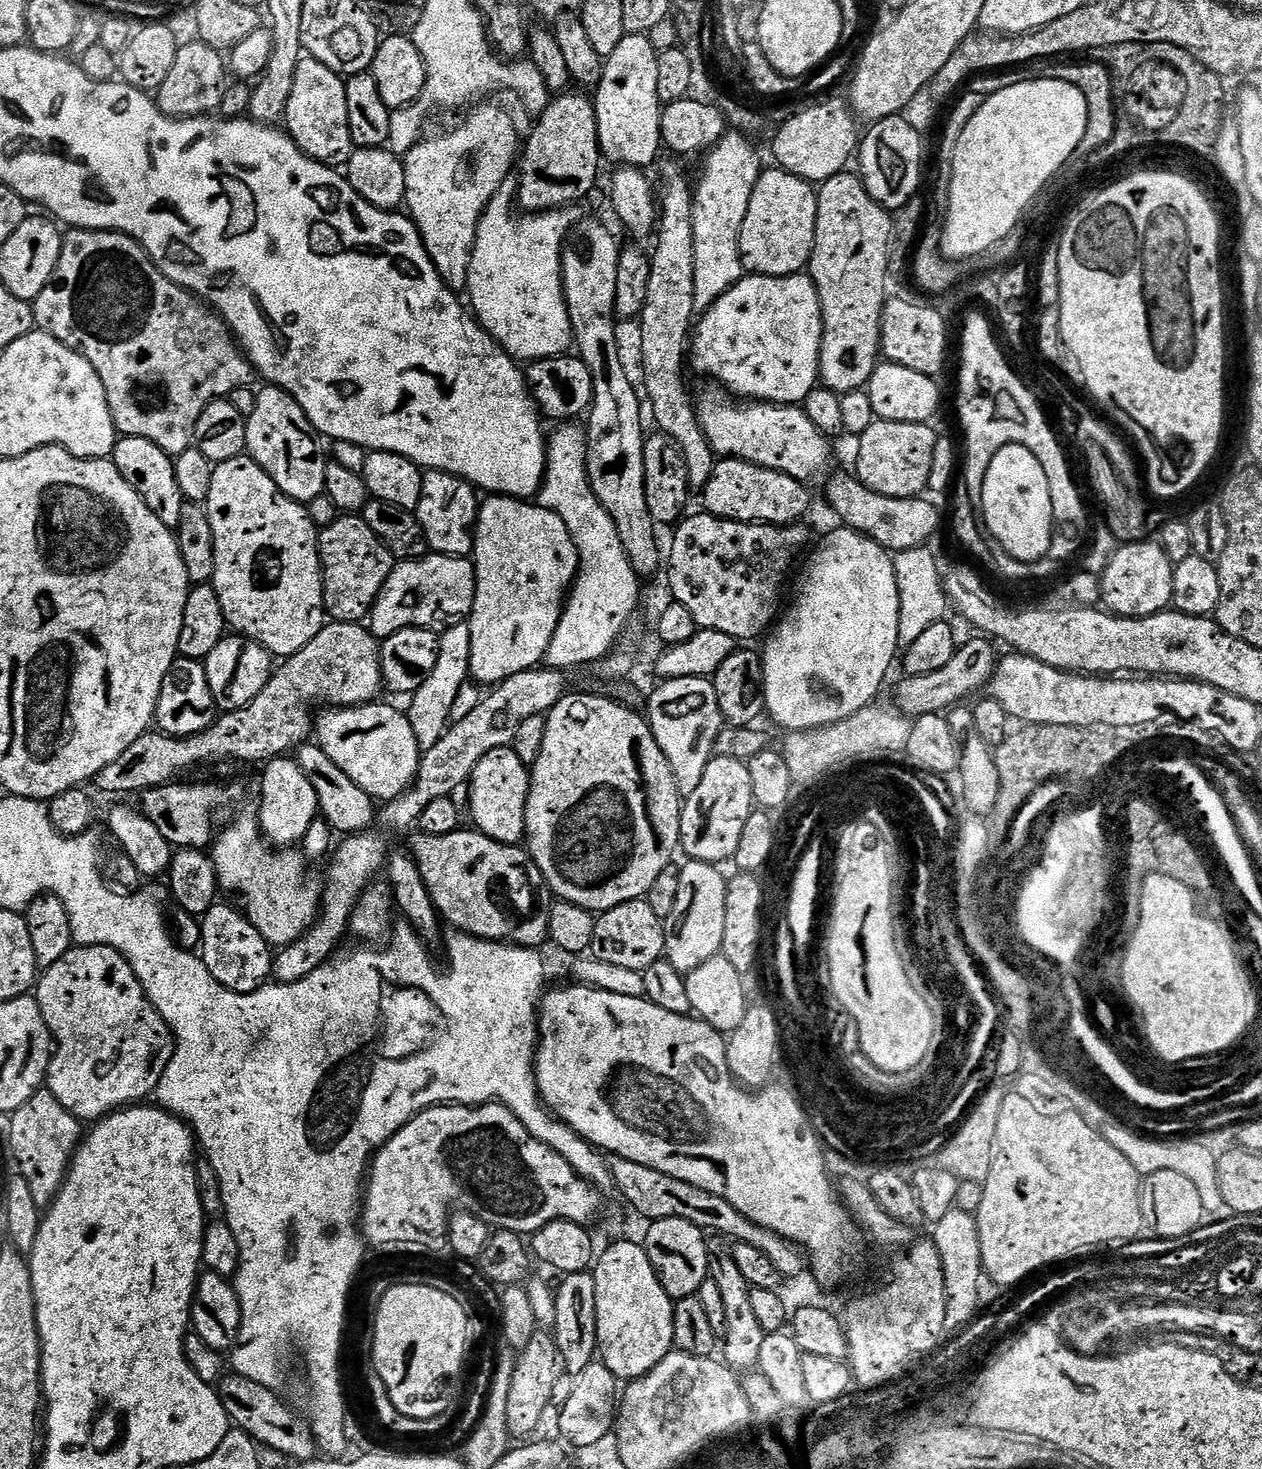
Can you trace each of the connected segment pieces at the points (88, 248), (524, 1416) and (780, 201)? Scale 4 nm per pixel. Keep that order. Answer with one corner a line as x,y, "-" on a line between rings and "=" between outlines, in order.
73,228
63,233
60,241
60,257
58,266
54,266
54,274
50,282
38,294
38,298
31,301
32,313
36,319
36,328
41,332
49,332
55,340
62,342
67,348
73,348
75,352
81,352
94,366
98,378
102,378
102,386
106,390
106,402
110,406
110,414
114,418
114,426
121,437
133,436
134,438
146,438
154,442
163,452
170,457
181,456
187,448
193,447
196,438
196,427
198,418
202,418
202,410
214,400
223,400
231,397
234,390
247,388
254,380
254,369
252,363
245,356
243,348
236,342
236,337
228,329
222,317
217,316
199,296
186,291
182,286
170,282
158,266
148,256
141,244
134,238
130,238
121,232
99,232
89,228
=
537,1330
534,1338
530,1338
530,1342
526,1342
524,1348
519,1349
516,1357
516,1365
514,1366
513,1382
510,1386
510,1394
506,1404
506,1422
508,1423
509,1437
524,1436
520,1438
531,1438
534,1430
541,1421
541,1415
545,1413
546,1407
554,1404
554,1388
558,1385
558,1380
562,1375
562,1365
560,1355
558,1354
558,1346
556,1345
555,1335
548,1330
=
779,166
765,167
760,173
758,182
754,186
754,194
750,194
750,206
746,206
746,222
742,222
742,234
740,235
740,257
745,273
754,276
794,276
803,273
808,266
808,259
814,250
814,238
816,237
816,227
818,226
818,202
816,201
817,189
811,183
794,174
790,174
785,168

